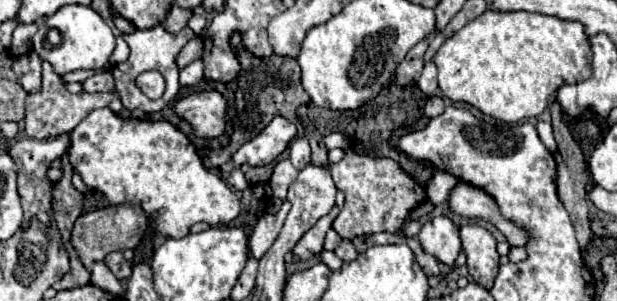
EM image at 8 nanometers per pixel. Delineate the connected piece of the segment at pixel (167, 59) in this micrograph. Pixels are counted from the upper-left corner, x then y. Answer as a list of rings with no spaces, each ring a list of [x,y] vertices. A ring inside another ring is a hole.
[[[157,24],[155,28],[145,28],[145,30],[135,30],[135,32],[131,32],[131,34],[123,34],[125,42],[127,42],[129,48],[131,48],[131,54],[129,54],[129,58],[127,58],[125,62],[121,62],[121,64],[117,64],[117,66],[111,68],[111,72],[113,72],[113,76],[115,76],[115,90],[119,92],[119,98],[121,98],[123,106],[125,106],[125,112],[121,112],[119,116],[129,118],[129,116],[131,116],[131,110],[135,110],[135,108],[141,108],[141,110],[145,110],[145,112],[161,112],[161,110],[177,96],[177,92],[179,92],[179,74],[177,74],[179,68],[177,68],[175,60],[177,60],[179,50],[181,50],[193,36],[195,36],[195,34],[193,34],[193,30],[191,30],[189,26],[183,28],[183,30],[177,32],[177,34],[171,34],[171,32],[167,32],[161,24]],[[147,70],[159,70],[159,72],[165,76],[165,80],[167,80],[167,90],[165,90],[165,94],[163,94],[159,100],[149,100],[149,98],[137,88],[137,84],[135,84],[135,78],[137,78],[141,72],[147,72]]]

